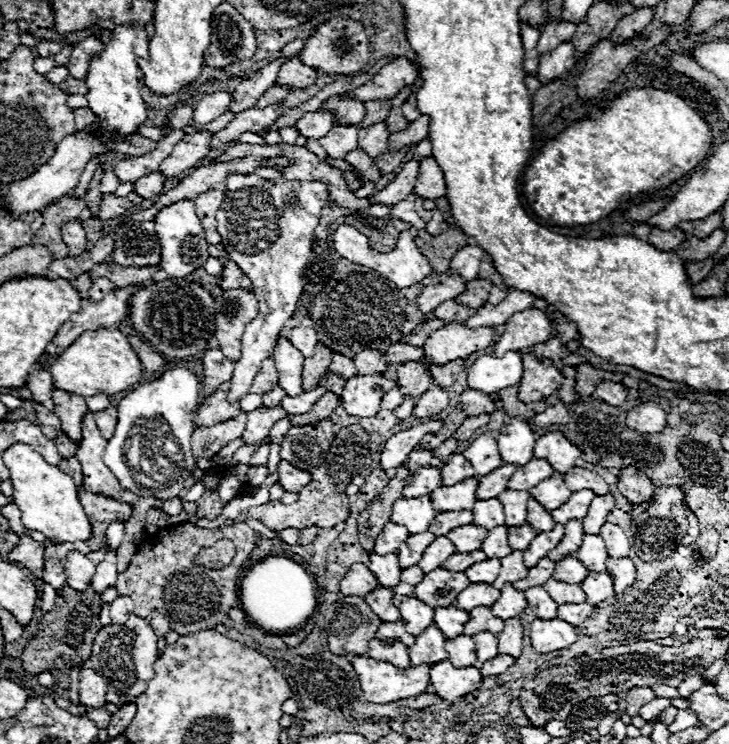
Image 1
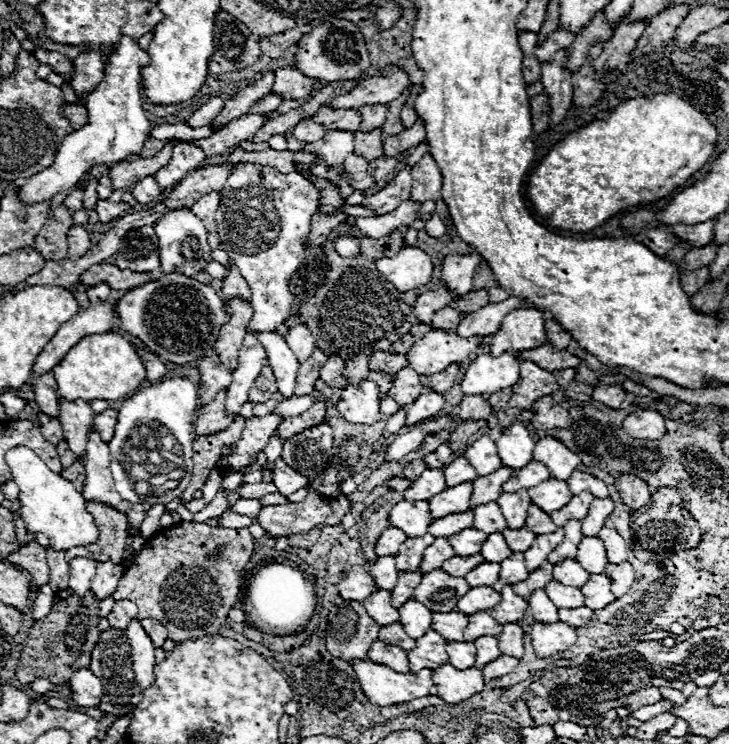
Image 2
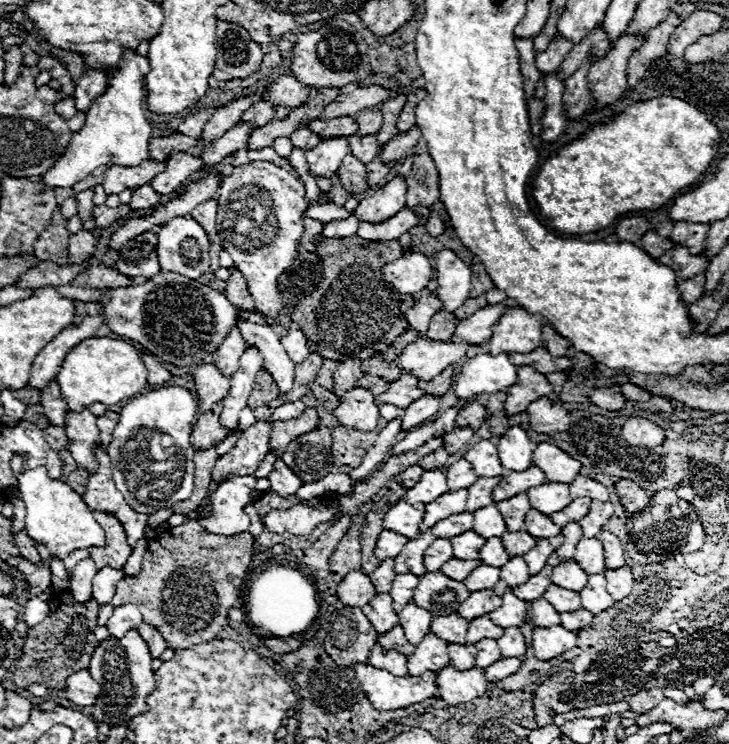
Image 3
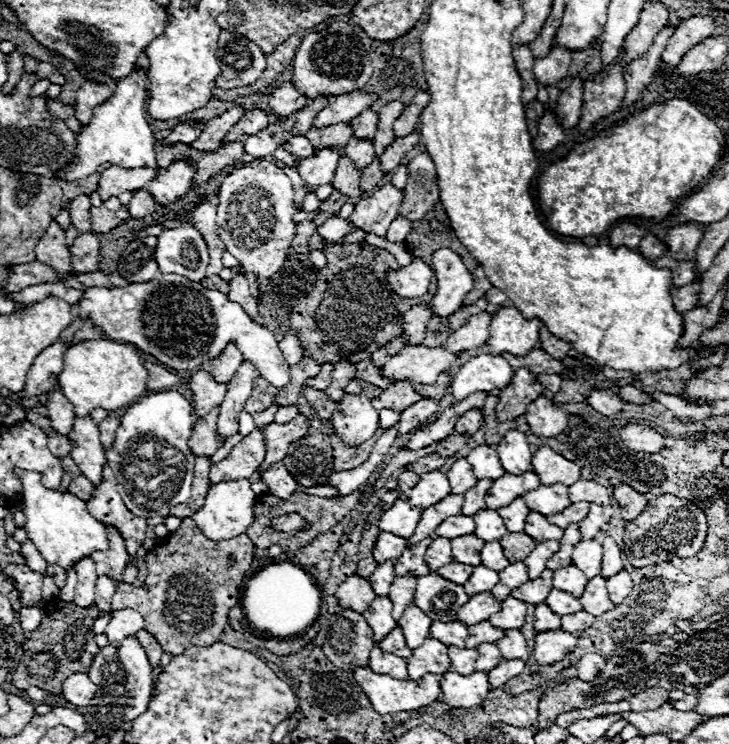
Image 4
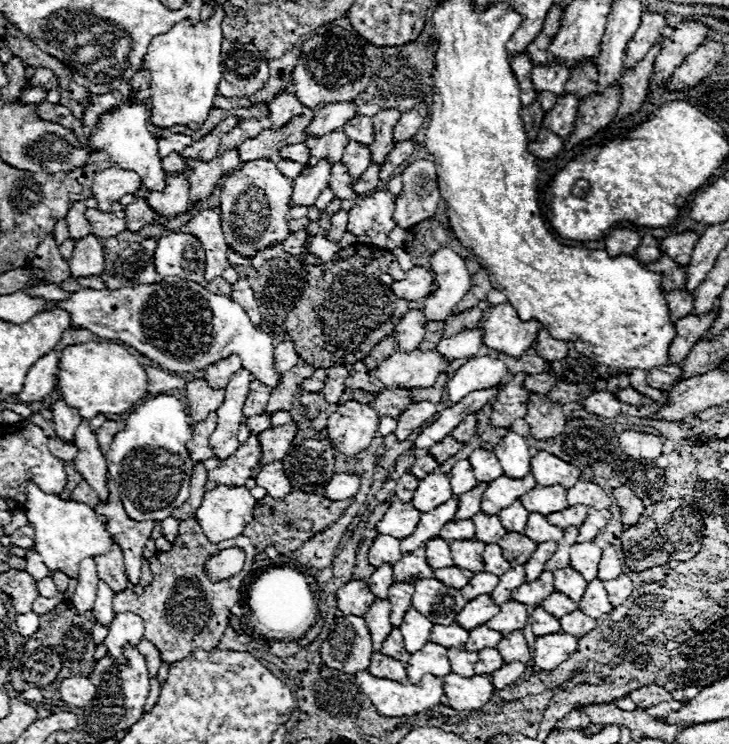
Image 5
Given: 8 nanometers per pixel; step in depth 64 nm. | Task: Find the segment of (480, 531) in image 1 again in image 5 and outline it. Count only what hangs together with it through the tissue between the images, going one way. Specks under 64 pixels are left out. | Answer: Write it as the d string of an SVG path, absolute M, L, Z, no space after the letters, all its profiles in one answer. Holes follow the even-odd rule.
M474 538L472 540L452 540L450 548L452 548L452 560L456 566L470 568L472 572L484 570L484 562L482 562L484 544L480 544L480 540L474 540Z

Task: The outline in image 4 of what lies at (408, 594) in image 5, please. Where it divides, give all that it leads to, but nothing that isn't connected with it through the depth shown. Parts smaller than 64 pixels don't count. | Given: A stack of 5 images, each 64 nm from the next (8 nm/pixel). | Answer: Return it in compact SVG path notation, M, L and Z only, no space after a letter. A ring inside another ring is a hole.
M396 576L396 580L392 582L392 588L390 588L388 596L390 596L392 604L394 604L392 616L396 616L396 622L402 616L404 608L408 604L412 604L414 590L416 590L416 578L414 576Z

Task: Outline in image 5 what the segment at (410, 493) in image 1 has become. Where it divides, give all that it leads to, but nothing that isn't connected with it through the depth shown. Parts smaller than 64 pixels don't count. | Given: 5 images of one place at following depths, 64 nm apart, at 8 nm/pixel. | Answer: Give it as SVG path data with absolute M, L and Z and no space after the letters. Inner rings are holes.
M428 474L418 482L418 488L410 500L414 508L420 508L420 512L430 512L432 508L444 504L452 498L452 488L446 474Z

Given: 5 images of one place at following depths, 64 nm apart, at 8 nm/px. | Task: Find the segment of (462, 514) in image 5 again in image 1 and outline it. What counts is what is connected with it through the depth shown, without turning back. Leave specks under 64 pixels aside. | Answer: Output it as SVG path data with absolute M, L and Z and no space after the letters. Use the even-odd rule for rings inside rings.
M504 464L504 468L496 468L496 472L490 472L488 476L480 478L480 488L476 492L478 500L488 500L492 496L498 496L502 490L506 490L512 474L516 472L516 464Z

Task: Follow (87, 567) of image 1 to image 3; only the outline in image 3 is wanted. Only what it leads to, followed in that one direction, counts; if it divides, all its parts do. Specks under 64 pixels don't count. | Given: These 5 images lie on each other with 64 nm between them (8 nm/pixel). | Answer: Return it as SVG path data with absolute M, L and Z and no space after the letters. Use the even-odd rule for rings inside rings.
M92 558L80 560L74 570L72 570L72 578L70 578L70 592L76 600L86 602L88 598L92 598L92 580L96 576L96 564Z

